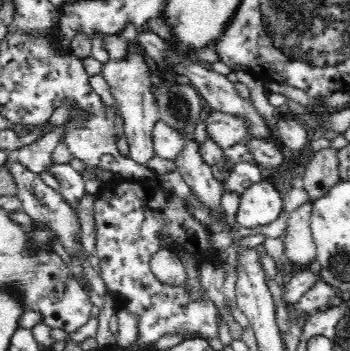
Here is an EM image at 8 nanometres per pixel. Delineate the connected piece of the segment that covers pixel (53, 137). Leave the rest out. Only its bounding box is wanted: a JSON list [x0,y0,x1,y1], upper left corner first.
[17,121,66,173]

